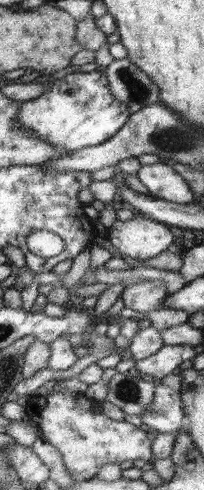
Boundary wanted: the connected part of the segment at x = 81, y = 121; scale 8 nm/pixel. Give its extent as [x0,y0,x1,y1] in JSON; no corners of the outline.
[18,73,130,152]

